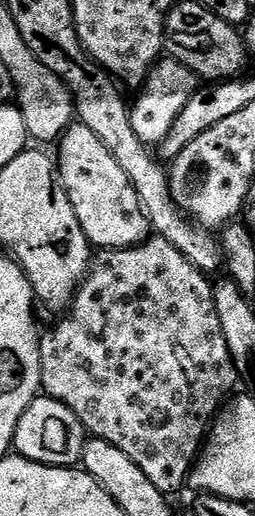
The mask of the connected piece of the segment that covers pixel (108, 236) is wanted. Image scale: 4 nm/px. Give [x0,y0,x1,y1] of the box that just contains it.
[58,124,148,250]

